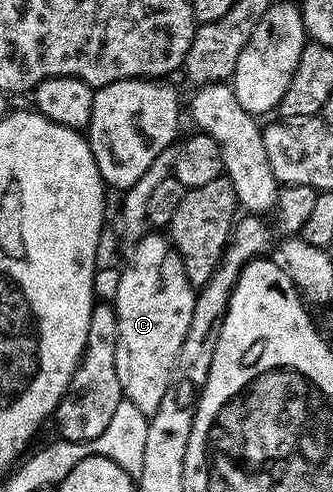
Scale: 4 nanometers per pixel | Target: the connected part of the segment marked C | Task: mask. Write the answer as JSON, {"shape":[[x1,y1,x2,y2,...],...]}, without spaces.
{"shape":[[144,233,130,249,131,259,119,274,113,297,119,333,117,380,121,380,124,399,150,416,157,412,165,388,169,388,177,352,181,352,189,320,193,320,197,290,188,280,185,264,166,233]]}

